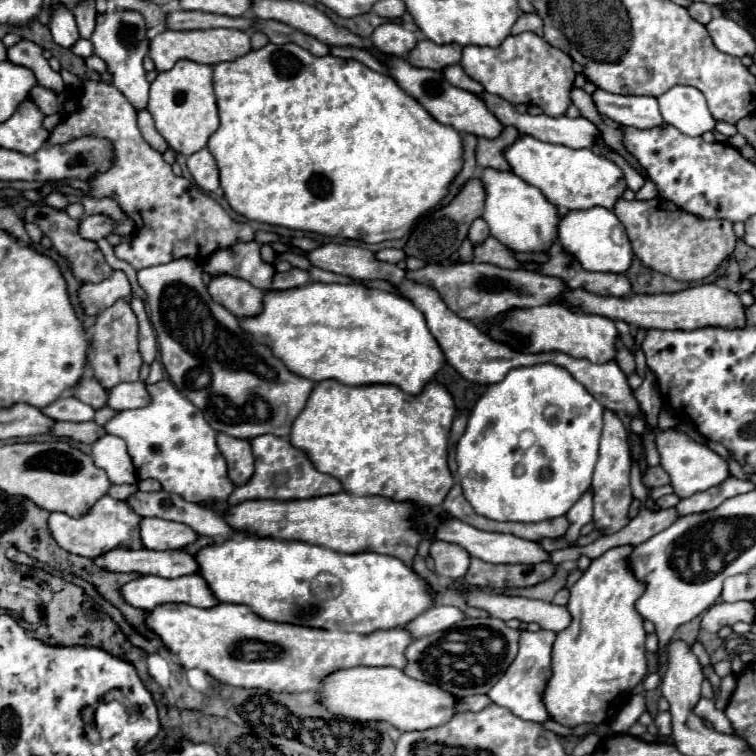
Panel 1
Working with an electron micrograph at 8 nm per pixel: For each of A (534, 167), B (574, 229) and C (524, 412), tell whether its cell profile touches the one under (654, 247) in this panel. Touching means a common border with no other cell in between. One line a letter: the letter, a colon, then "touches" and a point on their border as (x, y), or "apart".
A: touches (616, 203)
B: touches (626, 232)
C: apart

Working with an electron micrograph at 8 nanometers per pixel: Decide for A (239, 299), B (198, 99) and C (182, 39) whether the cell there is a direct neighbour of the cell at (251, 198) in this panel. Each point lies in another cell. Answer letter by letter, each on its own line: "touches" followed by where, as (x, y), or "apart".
A: apart
B: touches (216, 106)
C: touches (233, 59)

